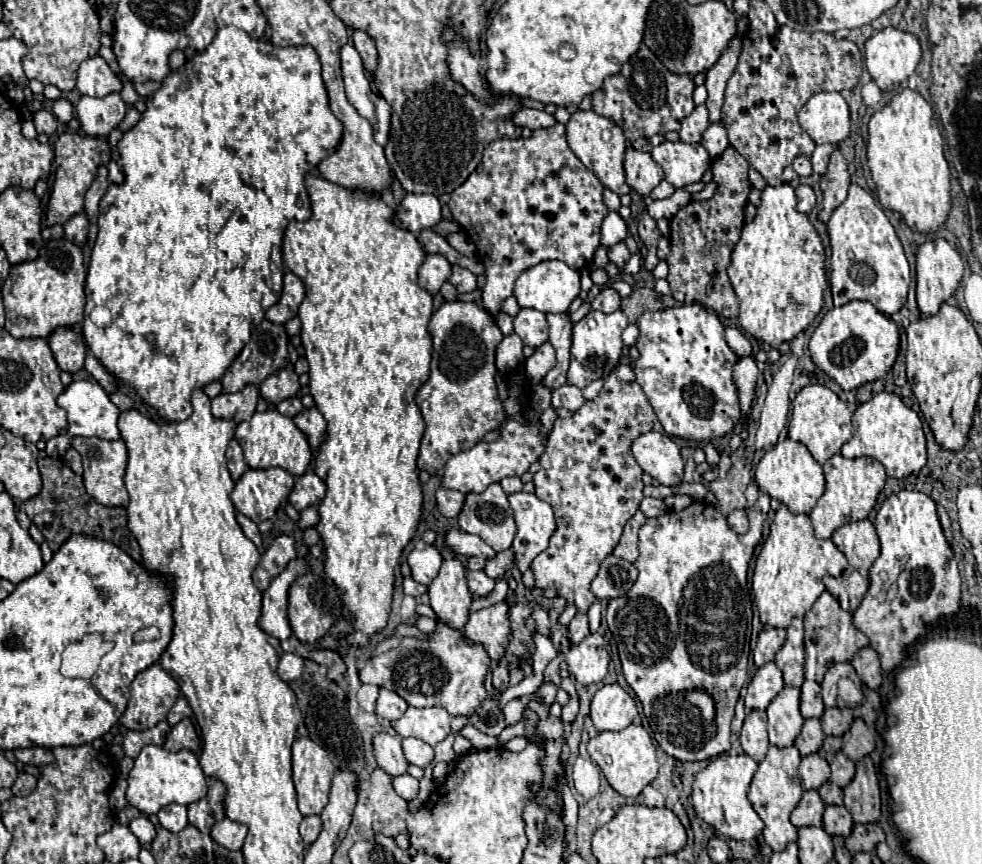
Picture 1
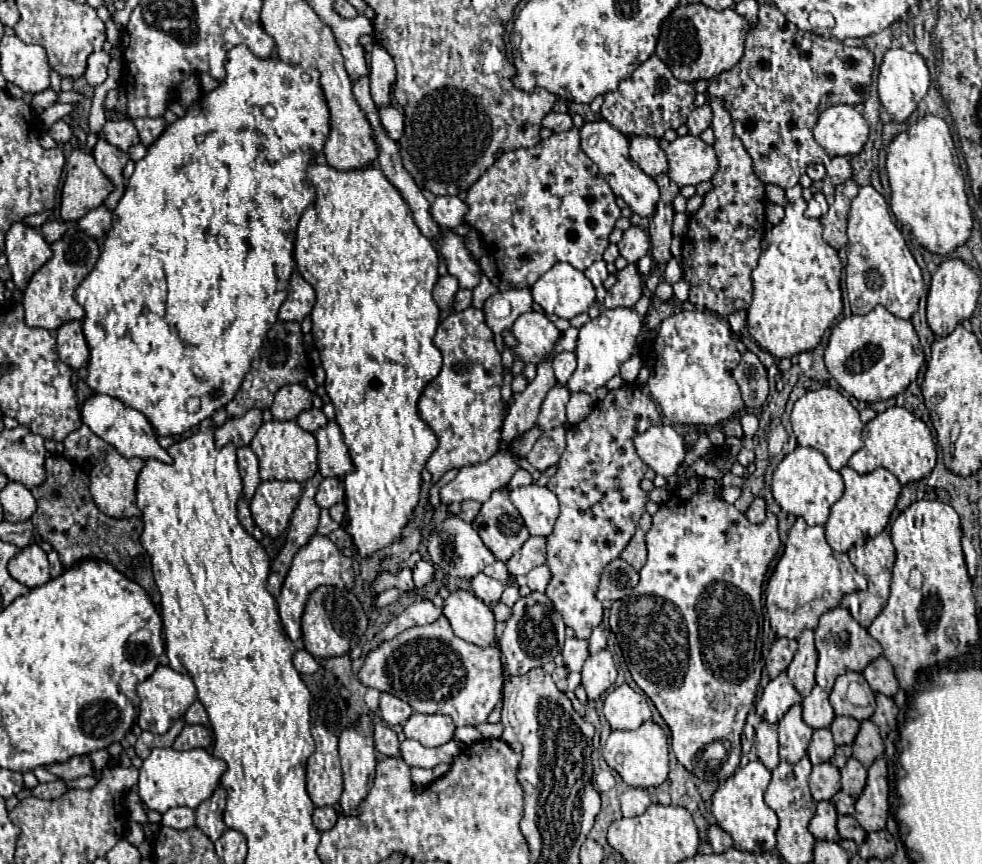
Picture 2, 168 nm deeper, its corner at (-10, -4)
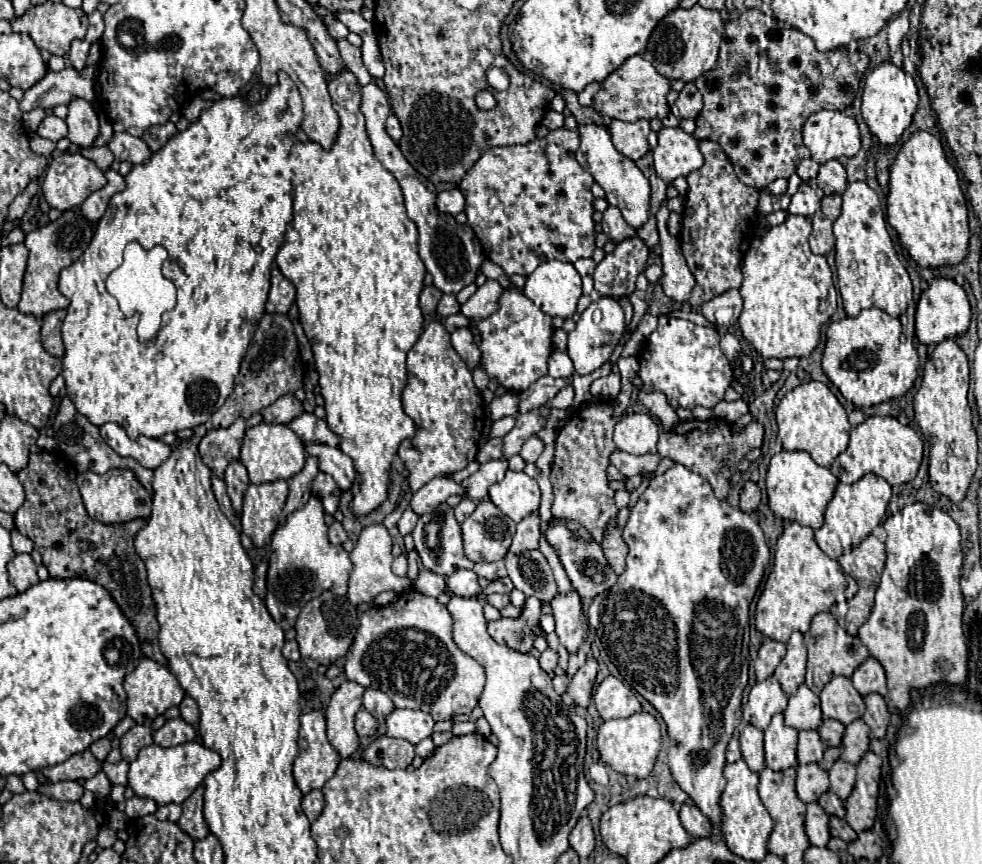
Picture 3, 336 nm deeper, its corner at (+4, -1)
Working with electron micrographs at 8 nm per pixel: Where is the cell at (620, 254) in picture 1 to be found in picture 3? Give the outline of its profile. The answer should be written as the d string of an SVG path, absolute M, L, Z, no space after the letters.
M608 205L608 209L604 211L602 231L604 231L604 233L608 235L608 239L614 241L614 243L620 243L620 241L624 241L624 239L636 235L636 231L622 219L620 209L618 209L618 207L612 207L612 205Z

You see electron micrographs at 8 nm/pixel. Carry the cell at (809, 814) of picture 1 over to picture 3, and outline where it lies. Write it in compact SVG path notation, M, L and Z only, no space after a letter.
M808 803L808 811L806 811L806 835L808 835L808 839L810 839L812 845L826 847L826 843L830 839L828 819L830 817L826 815L826 811L818 803Z

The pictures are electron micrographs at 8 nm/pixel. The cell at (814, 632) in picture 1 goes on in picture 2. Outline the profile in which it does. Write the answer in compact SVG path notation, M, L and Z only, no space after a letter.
M842 606L828 610L826 614L820 616L818 626L814 628L814 636L816 650L818 650L818 670L815 673L815 681L822 688L832 688L834 680L848 670L862 672L872 660L876 660L882 654L880 644Z

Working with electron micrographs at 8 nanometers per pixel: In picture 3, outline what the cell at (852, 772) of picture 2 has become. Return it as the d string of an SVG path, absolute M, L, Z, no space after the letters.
M838 759L828 773L830 773L830 791L836 793L842 801L846 801L848 795L852 793L852 789L854 789L856 767L852 763Z

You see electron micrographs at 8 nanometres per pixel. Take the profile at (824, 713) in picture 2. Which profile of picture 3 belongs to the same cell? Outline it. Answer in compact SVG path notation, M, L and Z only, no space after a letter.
M800 685L798 691L788 701L788 707L784 711L784 723L798 731L818 729L822 723L818 695L814 695L806 685Z

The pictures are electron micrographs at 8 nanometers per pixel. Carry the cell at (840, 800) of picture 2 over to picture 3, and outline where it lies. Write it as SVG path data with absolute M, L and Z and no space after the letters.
M826 791L826 793L818 799L818 803L820 803L820 807L822 807L828 815L836 815L836 817L844 819L844 815L846 815L846 811L844 811L844 801L842 801L838 795Z

